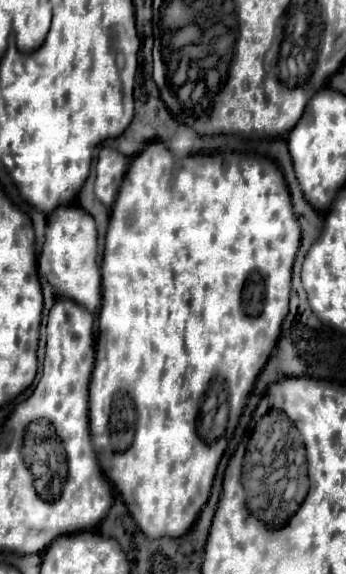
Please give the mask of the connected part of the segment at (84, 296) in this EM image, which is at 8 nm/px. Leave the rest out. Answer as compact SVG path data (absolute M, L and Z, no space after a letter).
M79 205L57 207L47 219L45 243L39 255L39 273L47 277L59 297L73 299L75 303L97 311L101 303L101 269L97 265L97 227L95 219Z

